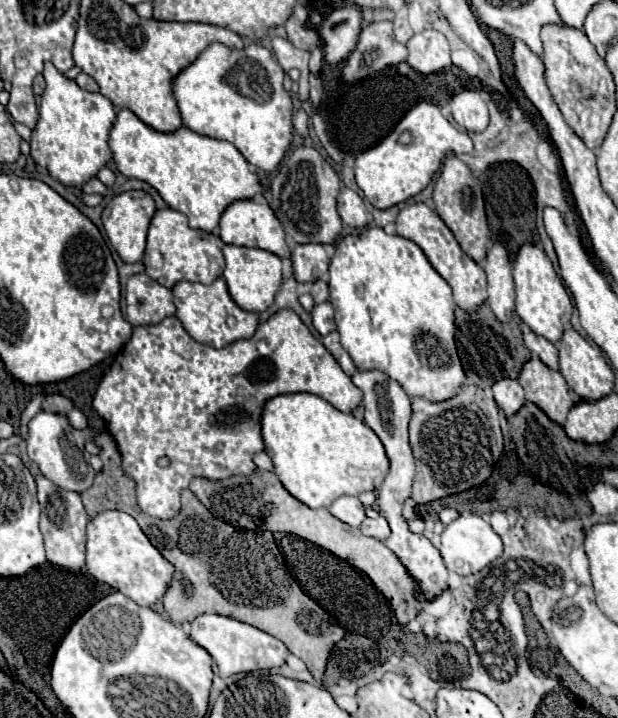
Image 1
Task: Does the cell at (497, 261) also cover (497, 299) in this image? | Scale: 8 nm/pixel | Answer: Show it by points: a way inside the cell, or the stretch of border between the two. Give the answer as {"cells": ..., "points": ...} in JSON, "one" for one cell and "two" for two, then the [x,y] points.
{"cells":"one","points":[[496,280]]}

